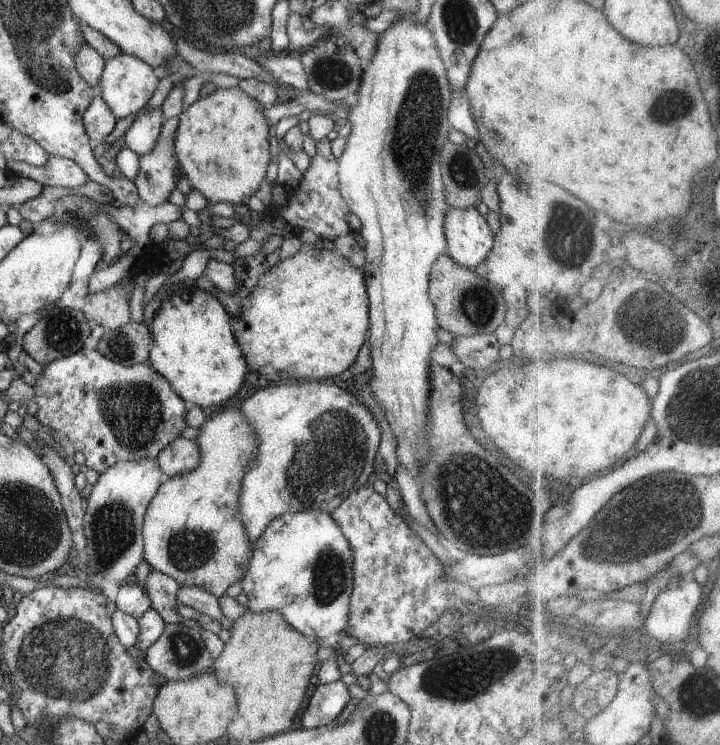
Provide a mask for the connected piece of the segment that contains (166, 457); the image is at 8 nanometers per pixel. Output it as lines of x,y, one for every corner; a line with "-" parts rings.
183,437
172,439
158,454
157,461
167,477
178,476
199,465
199,448

